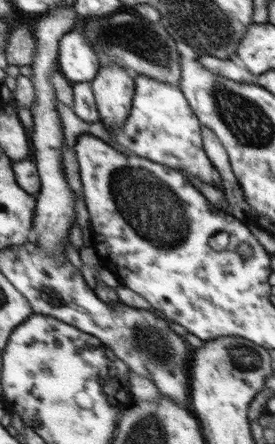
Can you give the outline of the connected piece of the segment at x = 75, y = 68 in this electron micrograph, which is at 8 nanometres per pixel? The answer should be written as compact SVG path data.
M74 27L60 38L57 67L73 84L91 82L98 74L98 57L82 27Z

